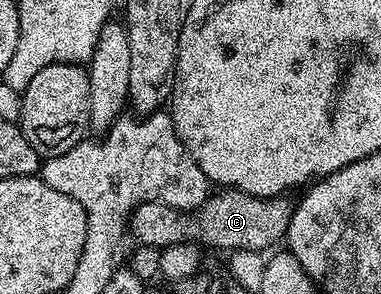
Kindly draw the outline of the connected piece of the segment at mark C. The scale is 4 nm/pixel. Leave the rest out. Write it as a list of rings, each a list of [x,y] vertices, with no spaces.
[[[224,188],[216,193],[213,193],[195,212],[180,210],[177,206],[170,206],[160,200],[138,203],[131,209],[130,217],[132,234],[137,238],[135,241],[141,246],[163,248],[195,240],[197,243],[205,242],[208,246],[217,246],[218,249],[224,250],[223,252],[233,250],[268,252],[273,249],[271,246],[275,242],[285,241],[294,209],[291,197],[252,198],[246,192],[231,188]]]

